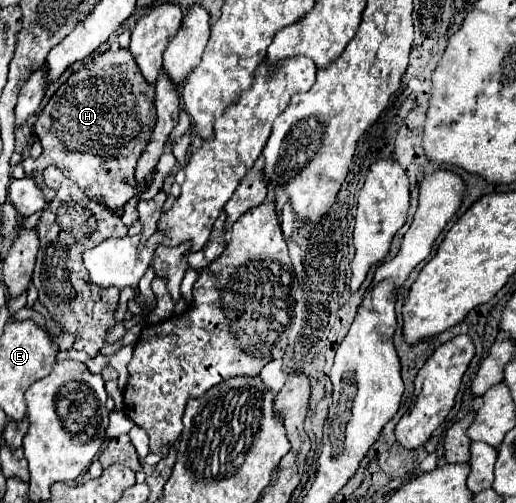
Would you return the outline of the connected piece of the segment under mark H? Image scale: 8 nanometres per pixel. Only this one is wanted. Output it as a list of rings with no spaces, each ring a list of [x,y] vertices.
[[[104,51],[92,57],[84,69],[72,73],[38,115],[34,131],[42,143],[42,155],[38,159],[26,157],[22,161],[24,171],[26,175],[34,173],[34,181],[42,187],[46,203],[50,203],[56,193],[42,183],[42,171],[48,165],[56,165],[88,199],[96,201],[102,197],[108,209],[118,209],[130,195],[136,195],[134,167],[150,141],[154,115],[154,85],[142,79],[130,51]]]

